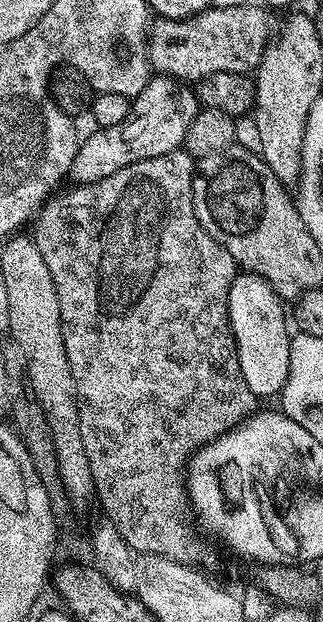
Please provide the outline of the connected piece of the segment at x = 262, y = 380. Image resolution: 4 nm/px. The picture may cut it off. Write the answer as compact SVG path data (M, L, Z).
M236 274L227 294L227 322L235 338L235 352L245 385L256 397L278 396L289 377L289 345L284 300L260 275Z

